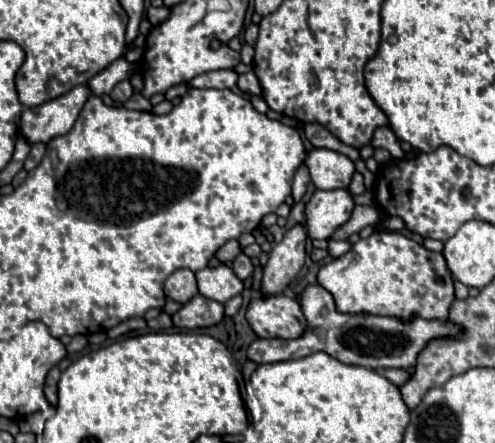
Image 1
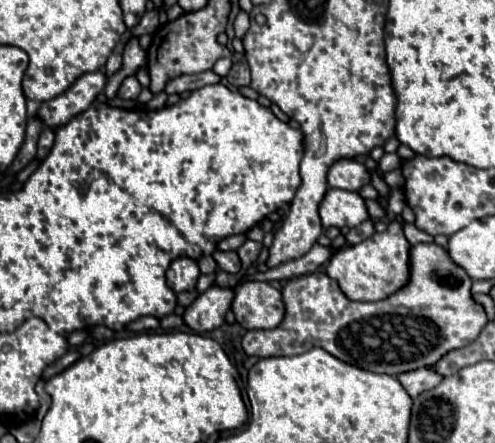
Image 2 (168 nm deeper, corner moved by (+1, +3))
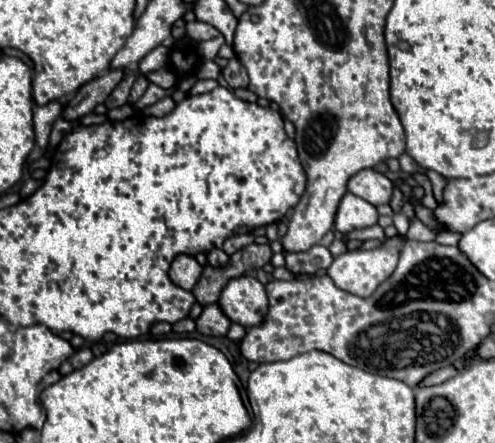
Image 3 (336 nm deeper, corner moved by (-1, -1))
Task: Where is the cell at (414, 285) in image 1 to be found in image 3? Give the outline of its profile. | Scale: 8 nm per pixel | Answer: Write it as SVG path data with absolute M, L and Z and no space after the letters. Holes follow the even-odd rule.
M397 234L393 238L385 238L383 246L379 246L375 250L361 250L361 252L349 250L349 252L335 258L335 262L327 268L327 274L335 282L337 288L351 292L355 296L361 296L361 298L369 298L377 290L377 286L383 284L393 274L393 270L397 268L403 244L405 244L405 236Z

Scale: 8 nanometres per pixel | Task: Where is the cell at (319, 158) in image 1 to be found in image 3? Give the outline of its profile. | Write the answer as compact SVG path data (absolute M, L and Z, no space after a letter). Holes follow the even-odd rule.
M367 168L367 170L361 170L349 178L347 190L351 194L371 202L373 206L377 206L377 204L389 202L391 192L393 192L393 182L387 176L383 176L381 172Z

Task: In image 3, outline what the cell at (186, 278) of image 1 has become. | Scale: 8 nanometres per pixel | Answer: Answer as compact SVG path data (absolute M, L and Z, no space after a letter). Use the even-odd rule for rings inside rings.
M187 254L177 256L171 264L171 270L169 270L171 282L183 290L193 290L193 286L197 284L201 274L203 274L203 268L199 266L199 262Z

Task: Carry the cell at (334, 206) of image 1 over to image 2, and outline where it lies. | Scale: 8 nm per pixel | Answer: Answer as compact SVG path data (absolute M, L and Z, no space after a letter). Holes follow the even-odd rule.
M329 188L329 192L321 202L319 214L321 214L323 228L329 226L353 228L369 218L365 200L357 192L347 192L339 188Z

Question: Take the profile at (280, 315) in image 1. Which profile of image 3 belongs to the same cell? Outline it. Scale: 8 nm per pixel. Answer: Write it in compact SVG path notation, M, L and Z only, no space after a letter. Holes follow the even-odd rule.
M241 276L223 288L217 304L231 322L251 328L263 324L263 316L267 314L267 290L257 278Z

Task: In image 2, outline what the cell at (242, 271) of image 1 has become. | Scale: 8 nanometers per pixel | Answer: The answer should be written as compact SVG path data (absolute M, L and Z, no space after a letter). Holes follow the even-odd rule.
M215 250L213 252L213 258L217 262L217 266L225 272L237 272L237 268L241 268L241 262L239 262L239 256L237 252L221 252L221 250Z

